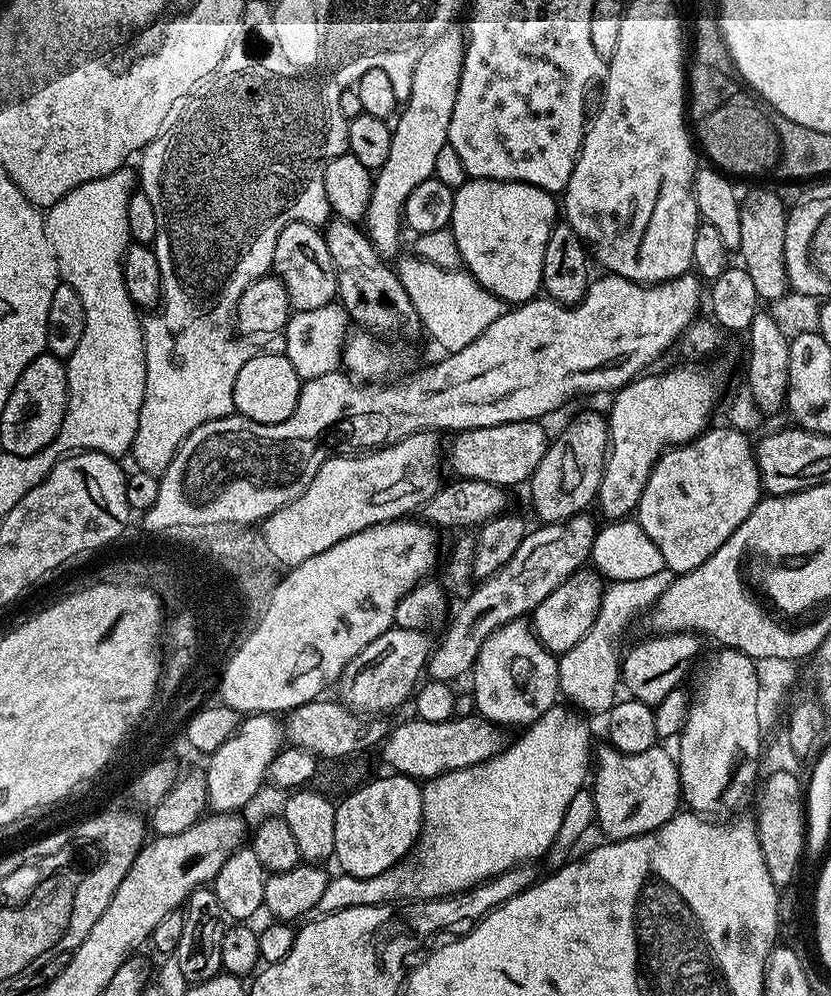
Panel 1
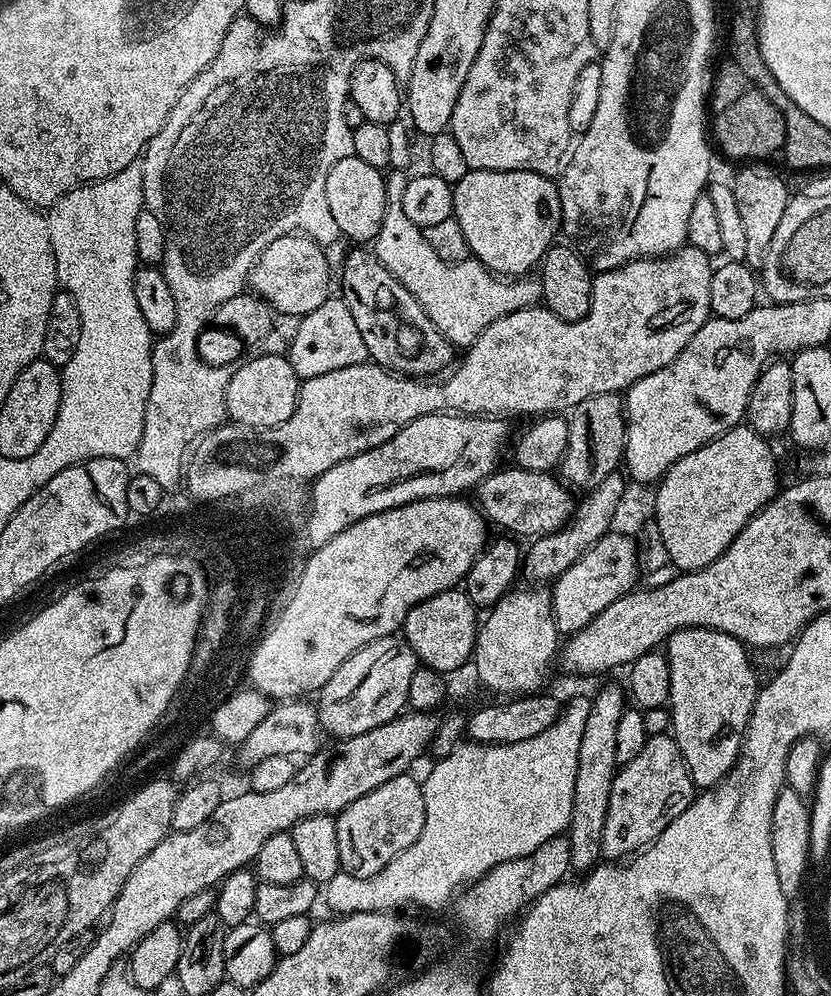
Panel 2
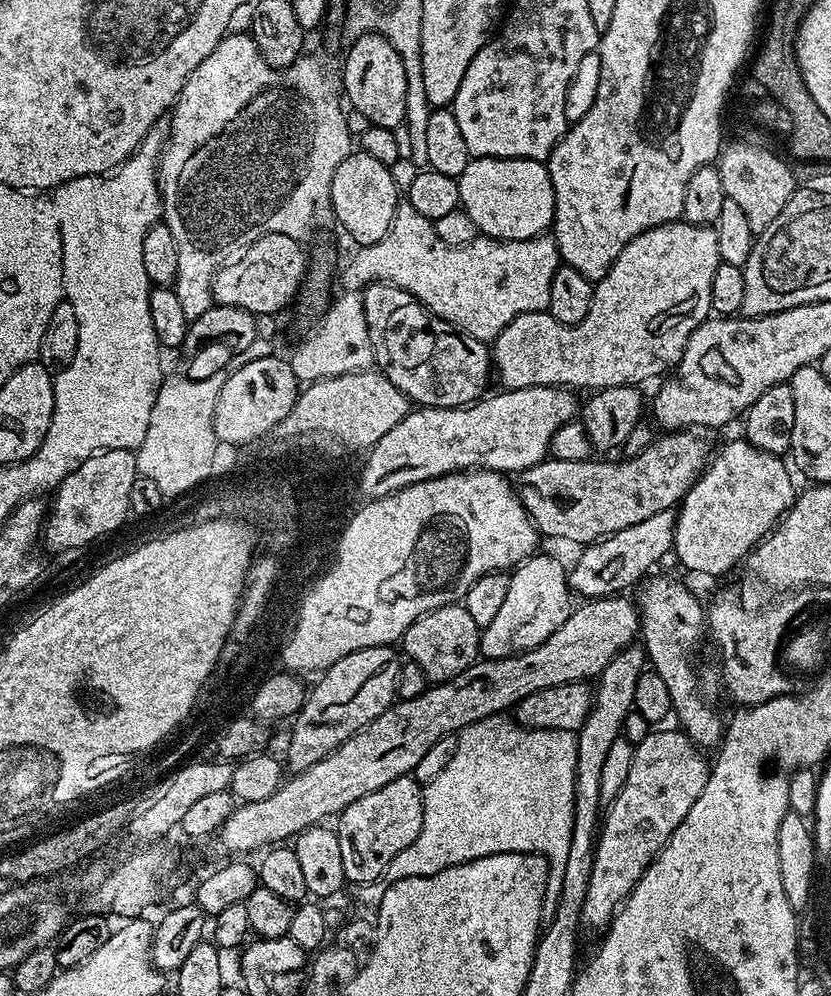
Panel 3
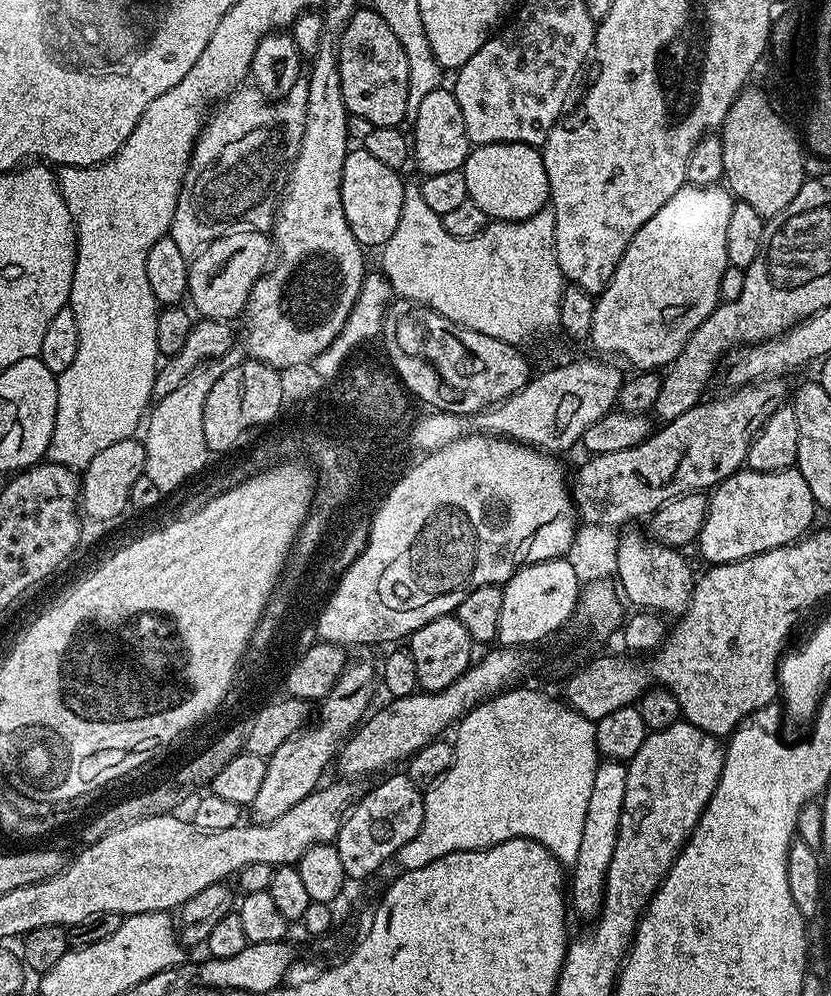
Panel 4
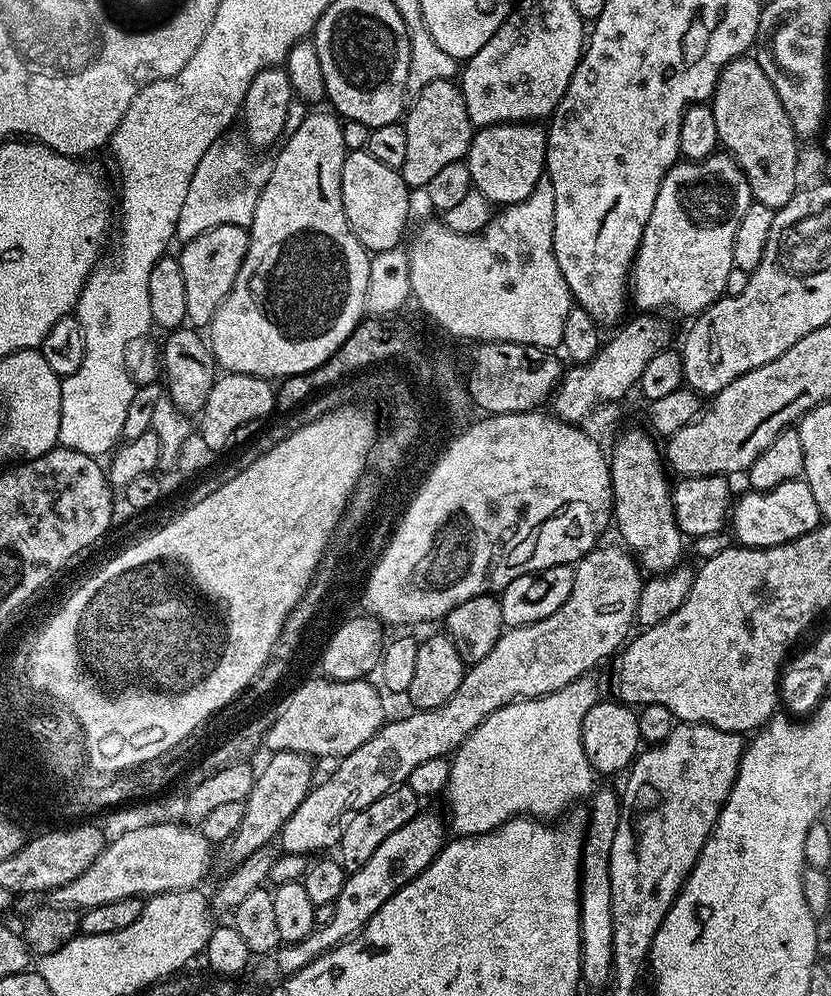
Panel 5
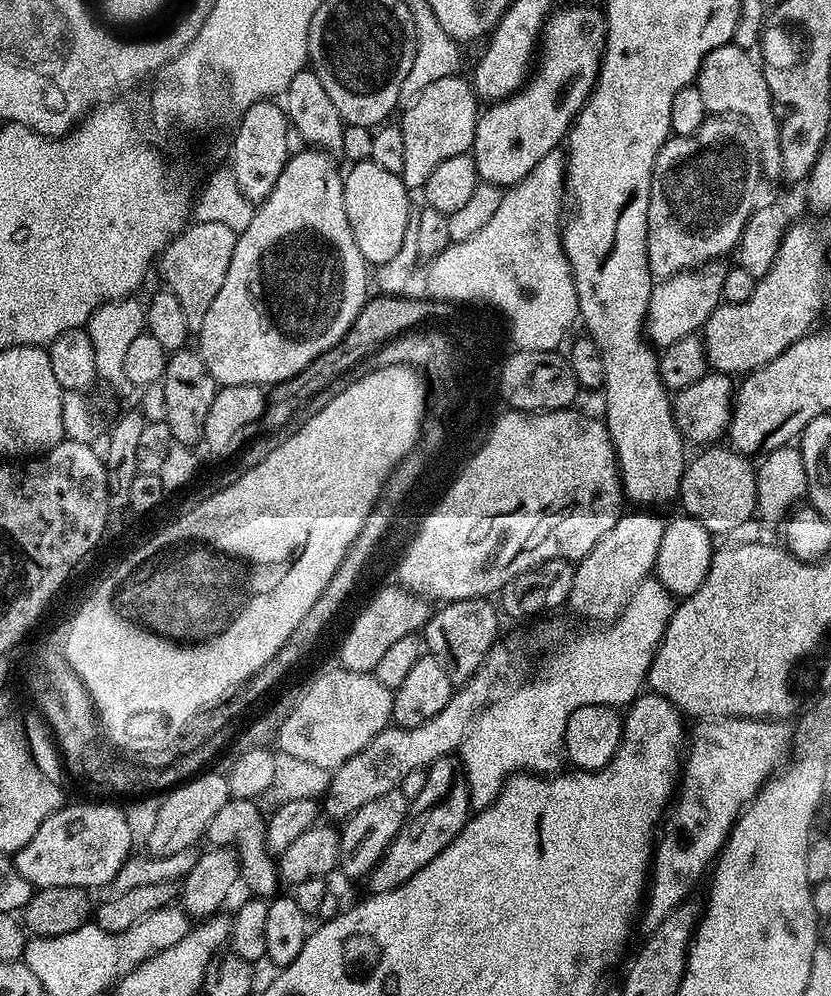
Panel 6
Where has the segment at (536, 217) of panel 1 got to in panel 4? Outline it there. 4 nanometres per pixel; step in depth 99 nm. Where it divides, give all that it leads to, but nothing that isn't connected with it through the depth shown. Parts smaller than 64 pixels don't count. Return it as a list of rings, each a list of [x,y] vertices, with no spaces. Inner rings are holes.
[[[506,142],[505,144],[475,145],[469,151],[462,171],[466,178],[469,201],[480,207],[486,216],[493,221],[525,220],[534,214],[538,214],[538,210],[542,210],[549,203],[550,197],[544,158],[541,149],[531,144]]]

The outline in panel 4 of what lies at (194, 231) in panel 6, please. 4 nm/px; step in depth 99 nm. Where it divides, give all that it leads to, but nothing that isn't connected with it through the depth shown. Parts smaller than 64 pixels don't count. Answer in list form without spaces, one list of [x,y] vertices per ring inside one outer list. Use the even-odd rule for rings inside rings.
[[[231,232],[210,242],[191,257],[188,266],[187,299],[192,300],[191,307],[205,320],[235,321],[248,305],[252,288],[268,271],[273,256],[274,245],[262,232]]]

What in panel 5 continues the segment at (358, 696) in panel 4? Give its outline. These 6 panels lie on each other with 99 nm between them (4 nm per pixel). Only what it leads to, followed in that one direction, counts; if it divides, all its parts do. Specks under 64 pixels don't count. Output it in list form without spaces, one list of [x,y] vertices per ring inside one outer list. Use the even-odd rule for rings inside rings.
[[[273,752],[267,757],[264,769],[256,772],[256,781],[244,801],[244,810],[240,814],[238,830],[229,836],[218,848],[218,860],[228,864],[229,869],[239,866],[254,850],[269,847],[279,837],[282,826],[298,810],[302,798],[313,787],[312,764],[309,757],[297,752]]]

